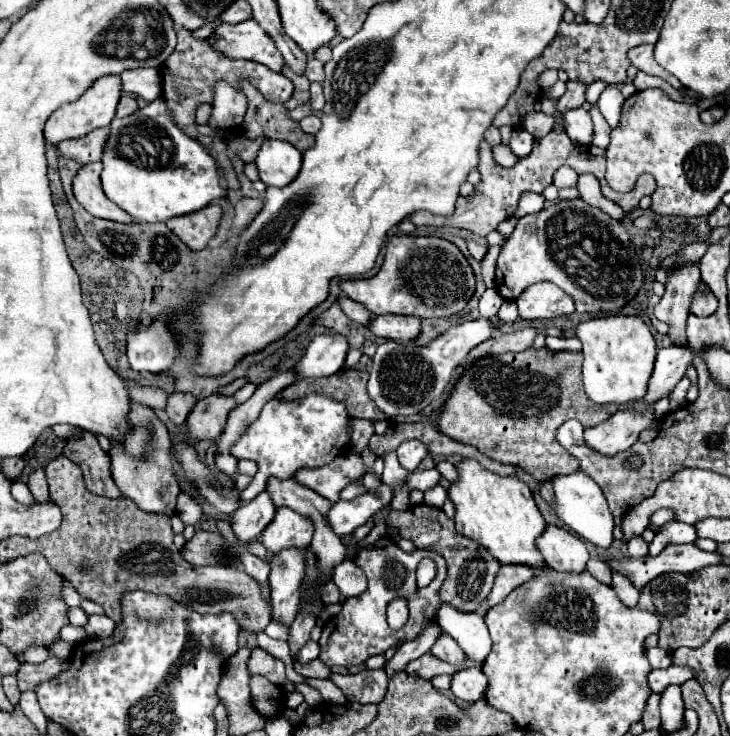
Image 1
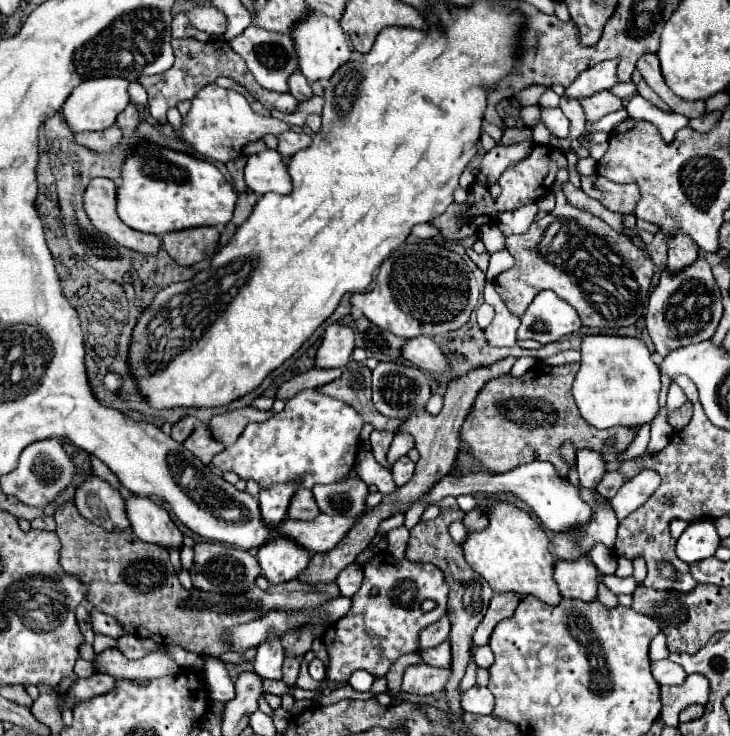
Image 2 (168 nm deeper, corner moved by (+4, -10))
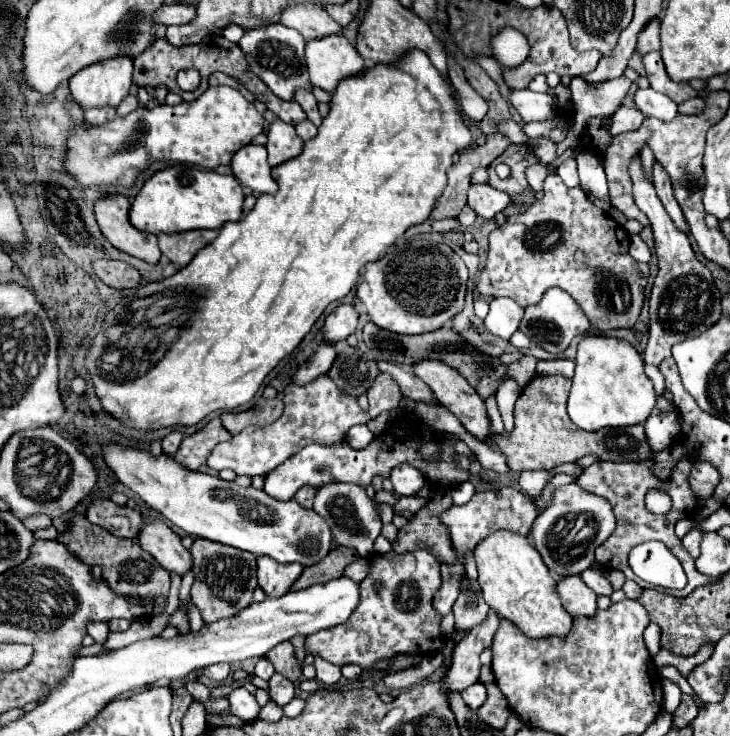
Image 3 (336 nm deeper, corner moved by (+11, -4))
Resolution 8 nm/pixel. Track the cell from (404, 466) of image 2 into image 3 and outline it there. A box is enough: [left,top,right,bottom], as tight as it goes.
[391,464,425,496]

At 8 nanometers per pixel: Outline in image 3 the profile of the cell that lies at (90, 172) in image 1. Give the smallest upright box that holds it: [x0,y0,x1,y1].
[95,194,161,264]

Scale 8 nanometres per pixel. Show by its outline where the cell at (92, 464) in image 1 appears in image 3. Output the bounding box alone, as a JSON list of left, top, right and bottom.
[87,500,143,540]

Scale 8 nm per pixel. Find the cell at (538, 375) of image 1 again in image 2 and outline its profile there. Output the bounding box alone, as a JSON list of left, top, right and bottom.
[460,362,634,476]

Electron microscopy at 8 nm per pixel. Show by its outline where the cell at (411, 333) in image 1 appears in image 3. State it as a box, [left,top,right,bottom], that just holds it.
[413,360,491,442]

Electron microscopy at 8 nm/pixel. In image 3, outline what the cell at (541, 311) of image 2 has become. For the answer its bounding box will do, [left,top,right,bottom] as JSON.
[521,288,591,354]

